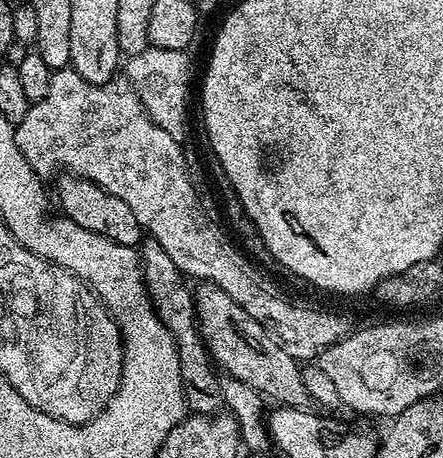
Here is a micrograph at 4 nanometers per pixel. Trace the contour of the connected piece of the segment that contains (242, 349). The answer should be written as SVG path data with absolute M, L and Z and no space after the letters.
M202 281L193 292L195 298L196 323L212 361L226 374L245 382L268 399L273 398L284 407L307 410L313 401L305 388L302 367L267 332L255 318L250 317L234 302L225 290L212 283Z

